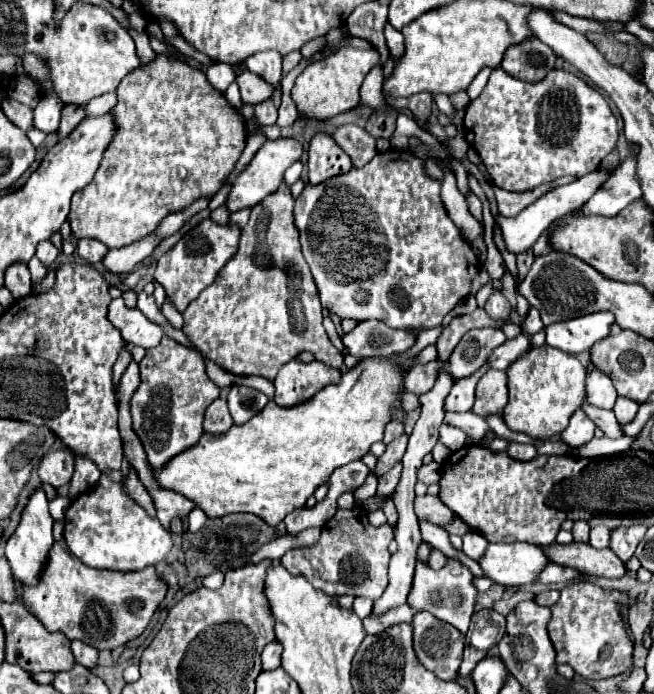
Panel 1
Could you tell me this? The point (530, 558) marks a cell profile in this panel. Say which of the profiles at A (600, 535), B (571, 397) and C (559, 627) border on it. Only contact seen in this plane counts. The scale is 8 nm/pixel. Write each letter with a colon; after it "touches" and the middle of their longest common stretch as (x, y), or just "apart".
A: apart
B: apart
C: apart

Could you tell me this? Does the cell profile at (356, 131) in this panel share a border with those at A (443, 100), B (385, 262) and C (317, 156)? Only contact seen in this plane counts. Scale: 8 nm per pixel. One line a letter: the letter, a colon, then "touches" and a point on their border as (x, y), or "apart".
A: apart
B: touches (365, 163)
C: touches (343, 149)

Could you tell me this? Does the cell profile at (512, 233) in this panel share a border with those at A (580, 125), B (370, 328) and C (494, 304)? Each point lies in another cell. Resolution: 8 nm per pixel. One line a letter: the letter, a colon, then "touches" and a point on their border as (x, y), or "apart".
A: touches (587, 173)
B: apart
C: apart

